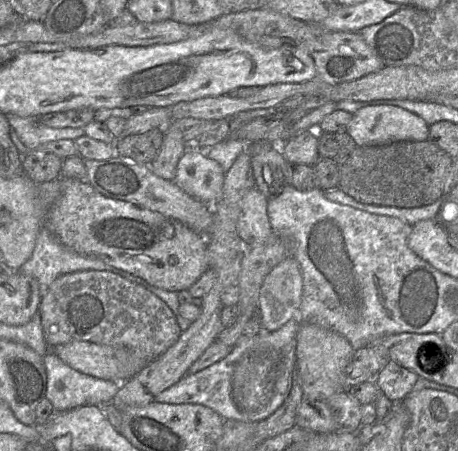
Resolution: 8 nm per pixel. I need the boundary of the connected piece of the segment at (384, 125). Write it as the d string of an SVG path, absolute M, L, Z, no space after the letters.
M391 105L367 106L352 114L348 134L357 146L426 141L429 125L418 115Z

